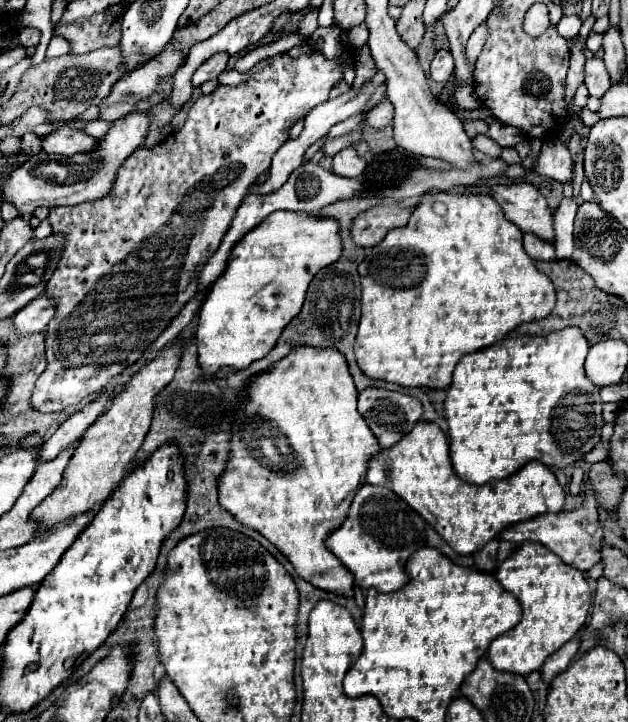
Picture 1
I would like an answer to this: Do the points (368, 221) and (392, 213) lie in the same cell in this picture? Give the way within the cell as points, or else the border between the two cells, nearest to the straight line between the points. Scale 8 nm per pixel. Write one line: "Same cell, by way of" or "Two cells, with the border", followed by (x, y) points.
Same cell, by way of (381, 219)

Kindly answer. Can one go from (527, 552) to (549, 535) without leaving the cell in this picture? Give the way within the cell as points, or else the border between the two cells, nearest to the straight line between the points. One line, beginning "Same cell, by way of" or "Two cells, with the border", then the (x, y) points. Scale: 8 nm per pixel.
Two cells, with the border (517, 544), (524, 541), (541, 543), (544, 547), (558, 555), (564, 563), (585, 572)

